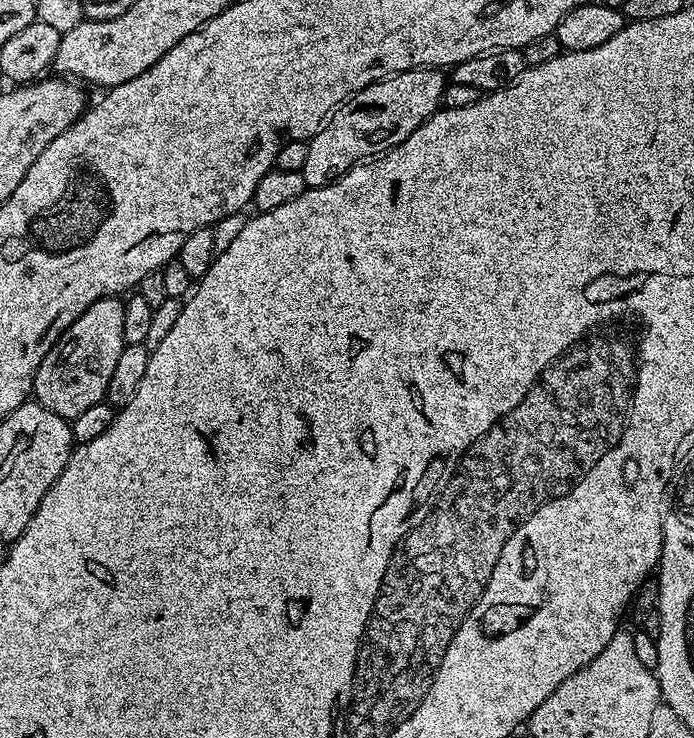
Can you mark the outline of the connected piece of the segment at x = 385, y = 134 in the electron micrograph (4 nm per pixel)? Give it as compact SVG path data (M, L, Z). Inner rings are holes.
M415 68L374 82L344 101L328 117L320 133L307 141L308 153L303 170L305 185L310 188L321 188L331 184L332 181L349 172L354 165L367 161L369 158L375 158L387 152L389 148L398 147L403 140L410 138L410 134L414 134L414 130L418 130L418 126L422 126L422 122L429 120L441 107L445 83L446 76L441 69Z

